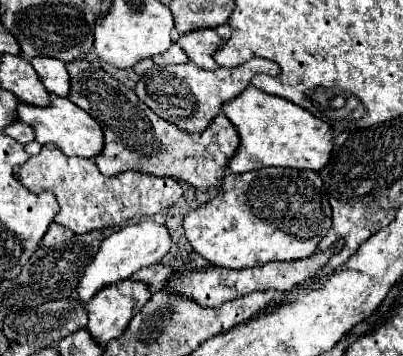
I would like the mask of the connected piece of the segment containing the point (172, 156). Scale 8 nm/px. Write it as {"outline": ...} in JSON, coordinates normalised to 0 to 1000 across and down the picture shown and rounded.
{"outline":[[[194,166],[164,188],[174,205],[169,278],[253,351],[258,419],[233,441],[233,458],[263,497],[333,475],[367,492],[457,503],[506,537],[546,531],[561,447],[576,441],[591,413],[591,368],[551,317],[531,329],[506,368],[471,374],[402,340],[377,306],[342,284],[328,250],[273,216],[248,183]]]}

